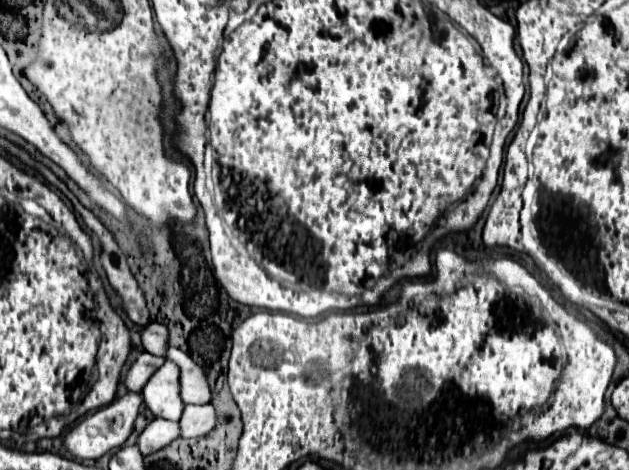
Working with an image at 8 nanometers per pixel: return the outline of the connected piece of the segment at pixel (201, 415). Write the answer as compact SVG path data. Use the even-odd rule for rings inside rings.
M212 403L208 405L186 405L184 415L180 419L182 437L204 437L216 429L220 417Z

